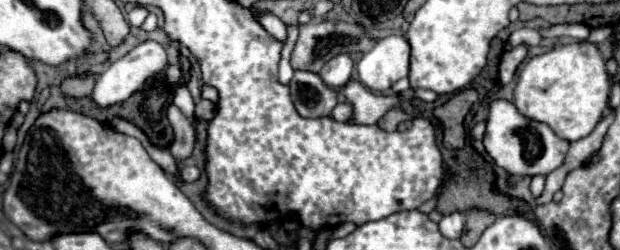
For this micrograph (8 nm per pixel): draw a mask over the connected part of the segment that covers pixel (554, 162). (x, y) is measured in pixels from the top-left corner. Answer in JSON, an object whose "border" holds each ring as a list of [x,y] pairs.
{"border":[[[498,98],[488,104],[486,132],[484,132],[486,152],[492,156],[496,166],[508,170],[516,176],[534,176],[534,174],[550,174],[554,172],[566,158],[570,142],[556,136],[548,124],[524,118],[520,110],[516,110],[514,102]]]}

